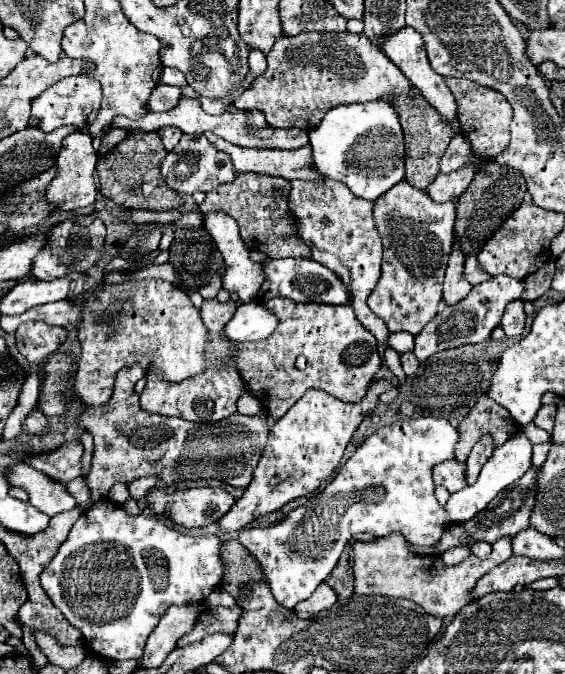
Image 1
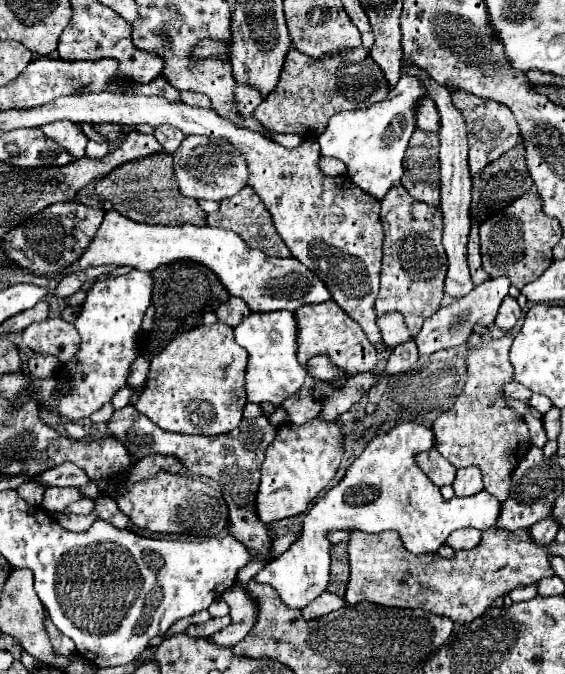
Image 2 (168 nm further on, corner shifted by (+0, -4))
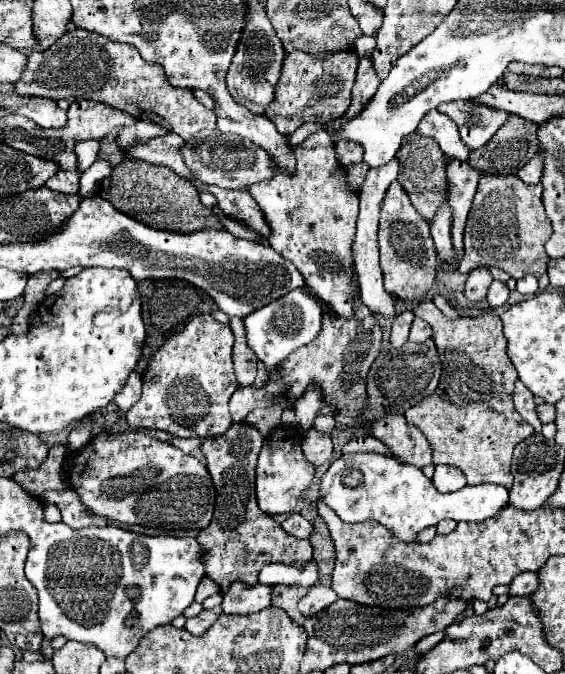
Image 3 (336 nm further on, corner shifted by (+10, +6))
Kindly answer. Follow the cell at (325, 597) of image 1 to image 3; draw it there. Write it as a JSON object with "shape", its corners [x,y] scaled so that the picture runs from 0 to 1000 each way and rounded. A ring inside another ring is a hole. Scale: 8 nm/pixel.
{"shape":[[[552,869],[545,875],[545,881],[531,890],[527,902],[535,908],[535,914],[556,914],[563,908],[570,908],[573,902],[581,902],[588,893],[595,893],[598,884],[591,881],[588,872],[577,869]]]}

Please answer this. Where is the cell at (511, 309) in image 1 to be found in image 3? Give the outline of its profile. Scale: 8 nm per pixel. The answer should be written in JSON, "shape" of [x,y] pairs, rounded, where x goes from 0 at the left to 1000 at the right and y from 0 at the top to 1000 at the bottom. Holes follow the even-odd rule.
{"shape":[[[874,415],[867,421],[867,430],[864,430],[864,451],[871,457],[885,457],[896,451],[896,445],[899,445],[899,424],[892,418]]]}

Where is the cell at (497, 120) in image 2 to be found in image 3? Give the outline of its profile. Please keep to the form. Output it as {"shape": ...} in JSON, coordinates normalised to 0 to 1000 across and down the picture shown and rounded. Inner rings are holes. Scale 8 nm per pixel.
{"shape":[[[828,148],[782,154],[782,157],[775,157],[775,163],[804,178],[821,214],[832,223],[853,220],[903,172],[888,163],[846,157],[846,154],[828,151]]]}

